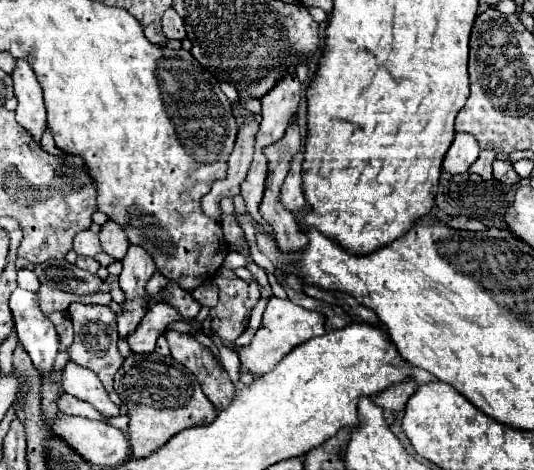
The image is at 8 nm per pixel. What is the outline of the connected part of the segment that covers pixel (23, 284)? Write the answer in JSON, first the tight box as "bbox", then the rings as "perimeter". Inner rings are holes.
{"bbox":[16,270,40,292],"perimeter":[[[18,270],[16,282],[18,287],[25,290],[34,290],[34,292],[36,292],[36,290],[40,288],[40,282],[33,270]]]}

